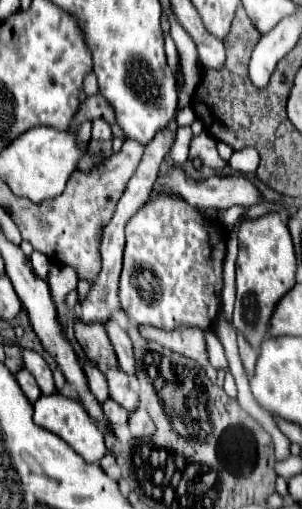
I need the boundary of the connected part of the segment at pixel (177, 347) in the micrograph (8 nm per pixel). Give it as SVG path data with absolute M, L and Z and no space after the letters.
M141 327L141 335L147 341L157 341L159 345L171 349L173 353L179 353L187 359L193 359L207 373L207 377L215 383L217 371L209 363L207 343L205 343L205 335L201 329L177 329L173 333L167 333L167 331L153 329L153 327Z

